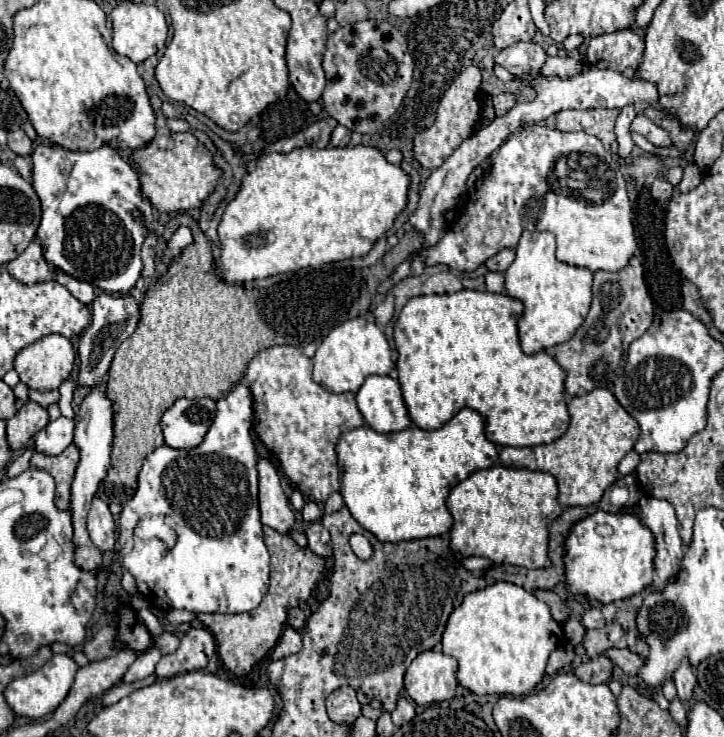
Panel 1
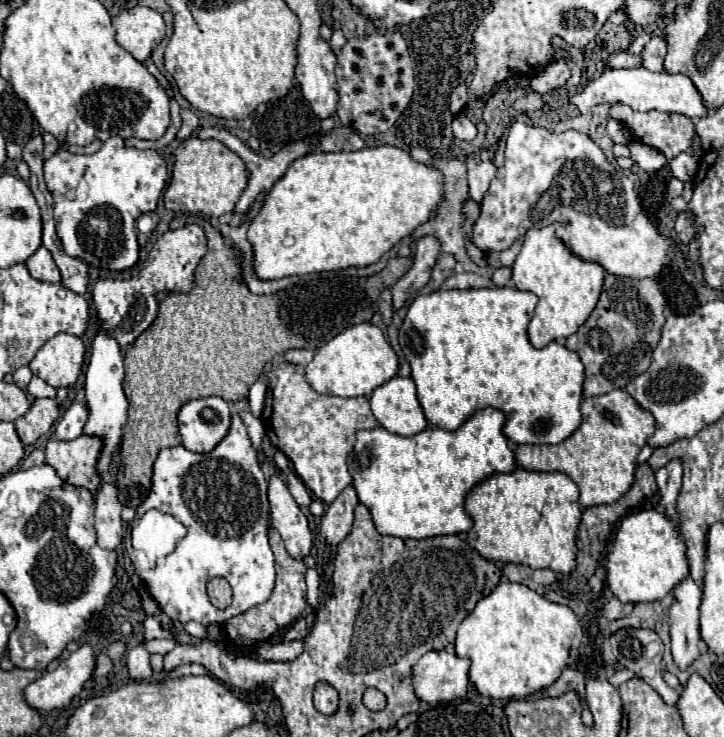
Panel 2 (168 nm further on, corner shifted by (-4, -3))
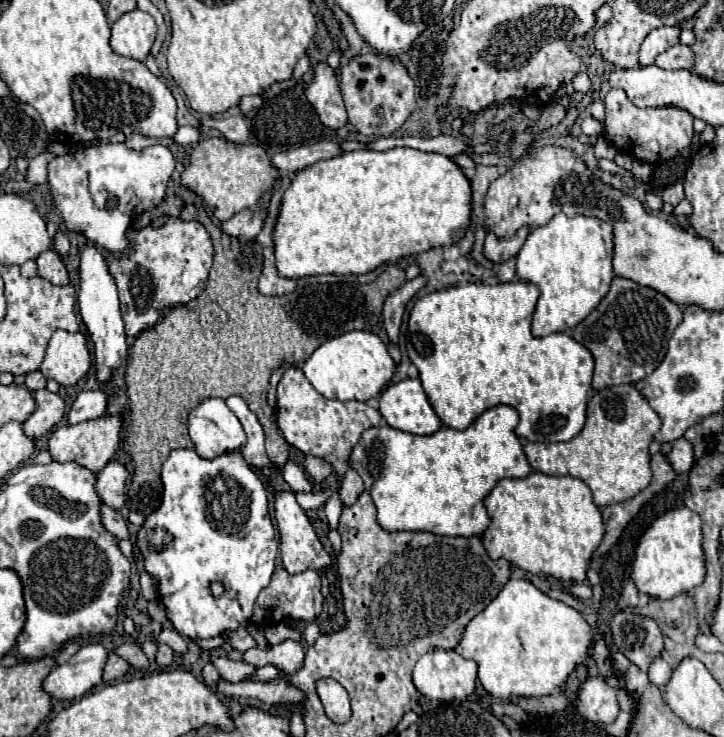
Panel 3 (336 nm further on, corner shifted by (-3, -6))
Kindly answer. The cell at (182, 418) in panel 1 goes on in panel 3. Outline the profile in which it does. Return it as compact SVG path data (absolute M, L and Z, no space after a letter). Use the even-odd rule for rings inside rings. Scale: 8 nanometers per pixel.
M206 399L202 401L188 417L190 423L190 439L194 441L196 453L204 459L214 459L218 455L240 451L246 441L246 433L238 421L238 417L226 407L224 399Z

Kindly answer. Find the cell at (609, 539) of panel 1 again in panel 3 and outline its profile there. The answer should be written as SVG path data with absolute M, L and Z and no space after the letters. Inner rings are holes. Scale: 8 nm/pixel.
M678 507L658 517L642 535L632 563L632 577L642 593L656 599L672 599L688 593L704 583L704 549L702 549L702 521L698 513L688 507Z

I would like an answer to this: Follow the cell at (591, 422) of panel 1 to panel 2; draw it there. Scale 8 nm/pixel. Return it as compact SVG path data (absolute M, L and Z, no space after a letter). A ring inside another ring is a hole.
M611 390L603 396L585 398L581 402L583 422L575 434L561 444L525 444L515 448L515 462L519 468L537 472L563 472L579 486L581 508L613 504L633 484L635 460L647 438L655 432L653 416L639 408L625 390Z

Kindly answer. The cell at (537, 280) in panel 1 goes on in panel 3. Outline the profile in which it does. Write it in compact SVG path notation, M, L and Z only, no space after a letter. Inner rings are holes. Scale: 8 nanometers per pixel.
M558 213L546 225L528 233L516 255L516 273L520 279L538 285L540 299L532 319L532 333L546 337L556 331L570 331L596 309L610 289L612 271L612 225L598 217L566 217Z

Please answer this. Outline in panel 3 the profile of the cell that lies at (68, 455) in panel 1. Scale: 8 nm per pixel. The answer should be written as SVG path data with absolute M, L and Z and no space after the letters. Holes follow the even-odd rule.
M110 413L92 421L82 421L76 425L62 425L60 429L52 433L48 441L48 451L52 453L54 461L60 461L60 463L76 461L96 473L116 455L116 449L120 443L120 427L122 427L122 417L110 415Z

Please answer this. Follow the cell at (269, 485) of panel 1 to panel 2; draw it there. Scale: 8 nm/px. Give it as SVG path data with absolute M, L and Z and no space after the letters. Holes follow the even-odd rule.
M279 474L269 478L269 506L271 524L281 534L287 552L293 558L307 556L311 548L311 530L307 526L307 518Z

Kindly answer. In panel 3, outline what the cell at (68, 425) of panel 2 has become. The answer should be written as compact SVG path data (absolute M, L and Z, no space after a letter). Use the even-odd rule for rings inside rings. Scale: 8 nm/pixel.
M102 389L82 391L68 413L68 423L74 425L80 421L98 419L102 417L102 413L106 413L106 405L108 405L108 395Z

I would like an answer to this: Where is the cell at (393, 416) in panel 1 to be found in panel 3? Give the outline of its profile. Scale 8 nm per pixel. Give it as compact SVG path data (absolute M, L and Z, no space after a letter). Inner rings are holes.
M404 379L388 385L380 395L380 415L390 427L414 435L432 435L442 427L420 379Z

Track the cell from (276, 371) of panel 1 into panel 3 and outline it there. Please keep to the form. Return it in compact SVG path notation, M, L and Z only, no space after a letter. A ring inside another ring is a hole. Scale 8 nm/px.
M288 367L278 383L278 405L276 405L276 417L278 417L278 427L282 429L286 441L300 449L304 455L316 455L324 457L334 465L334 473L322 481L322 485L330 485L334 495L332 499L324 505L324 513L328 517L328 523L332 529L338 527L338 519L342 513L342 501L338 497L338 487L340 481L338 477L344 477L348 471L348 455L356 441L360 439L362 431L380 425L380 413L378 409L368 407L366 403L360 401L338 401L338 399L326 399L320 395L312 383L304 377L300 367Z

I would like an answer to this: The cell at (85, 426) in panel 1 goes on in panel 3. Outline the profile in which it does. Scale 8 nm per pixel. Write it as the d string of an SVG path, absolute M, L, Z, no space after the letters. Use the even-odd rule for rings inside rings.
M86 243L80 249L80 291L78 291L78 311L82 321L88 327L90 339L94 343L96 353L96 369L98 369L98 381L106 383L112 379L114 371L126 361L128 345L126 345L126 333L124 333L124 321L120 313L120 299L116 291L116 281L108 271L106 259L100 253L100 249L92 243Z

